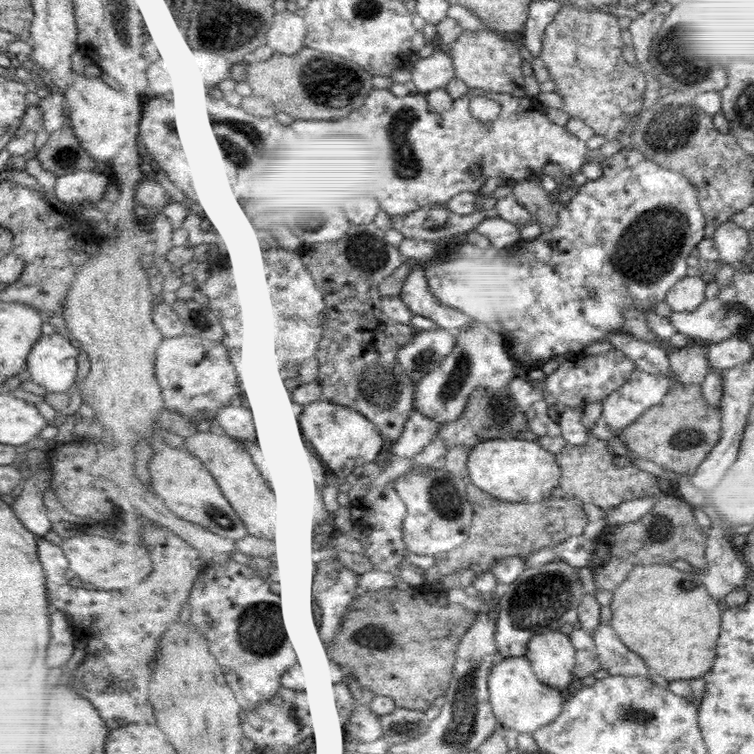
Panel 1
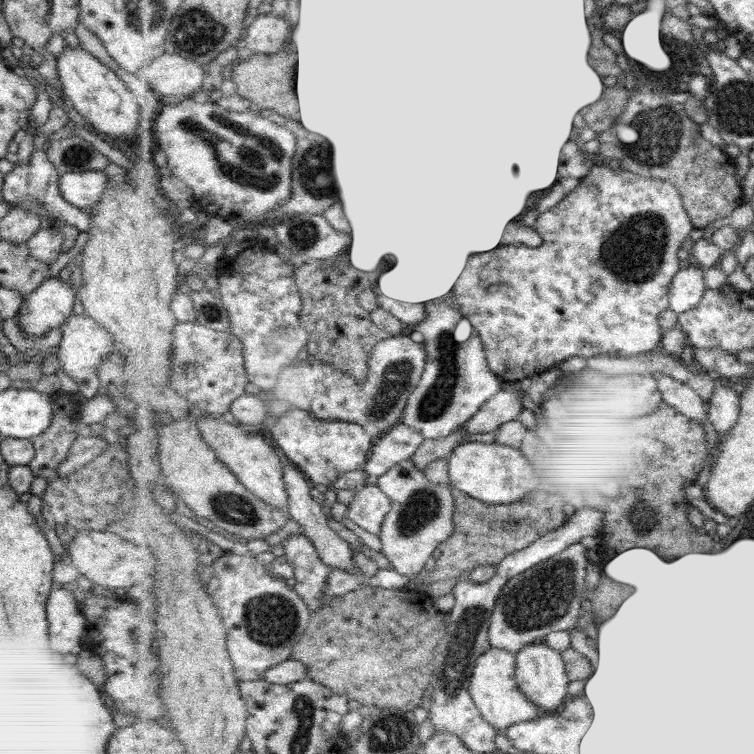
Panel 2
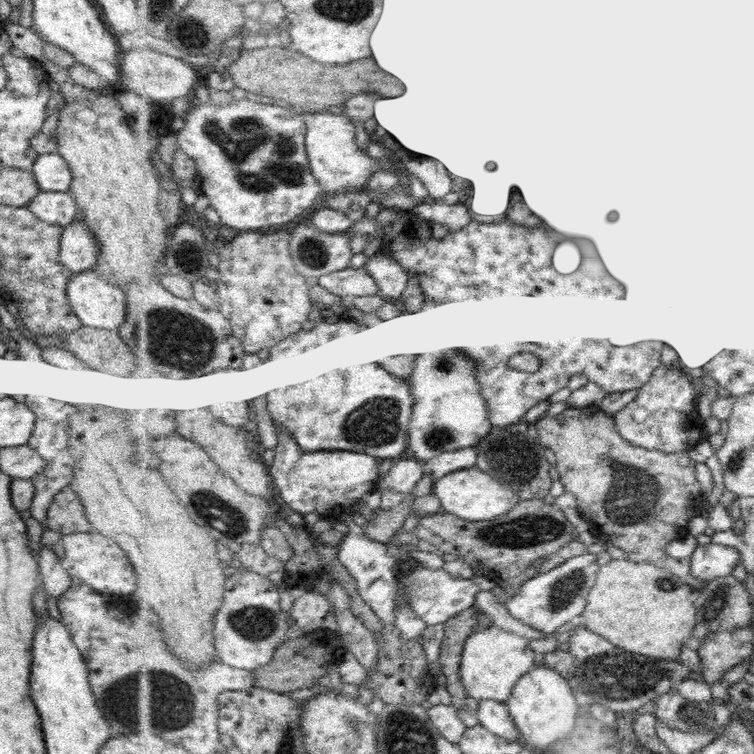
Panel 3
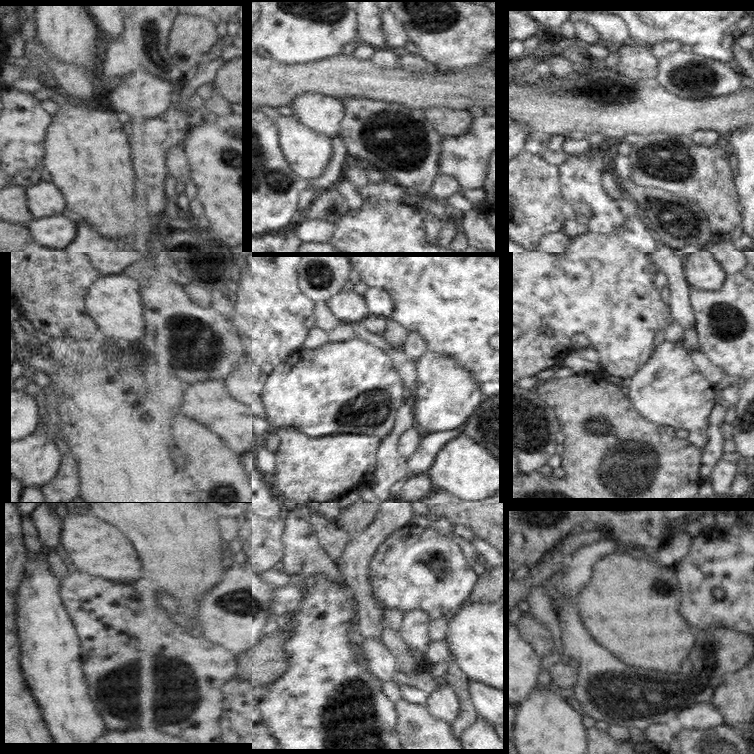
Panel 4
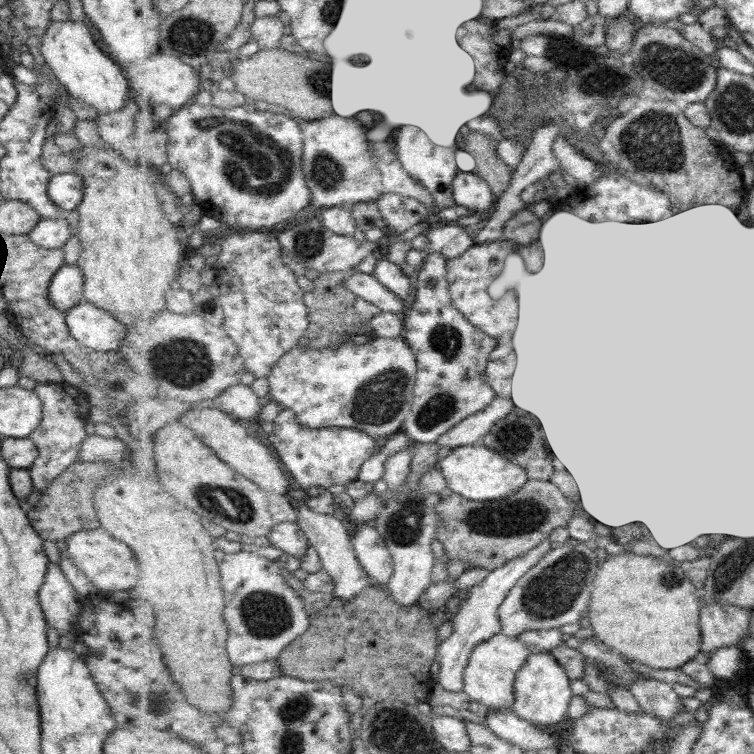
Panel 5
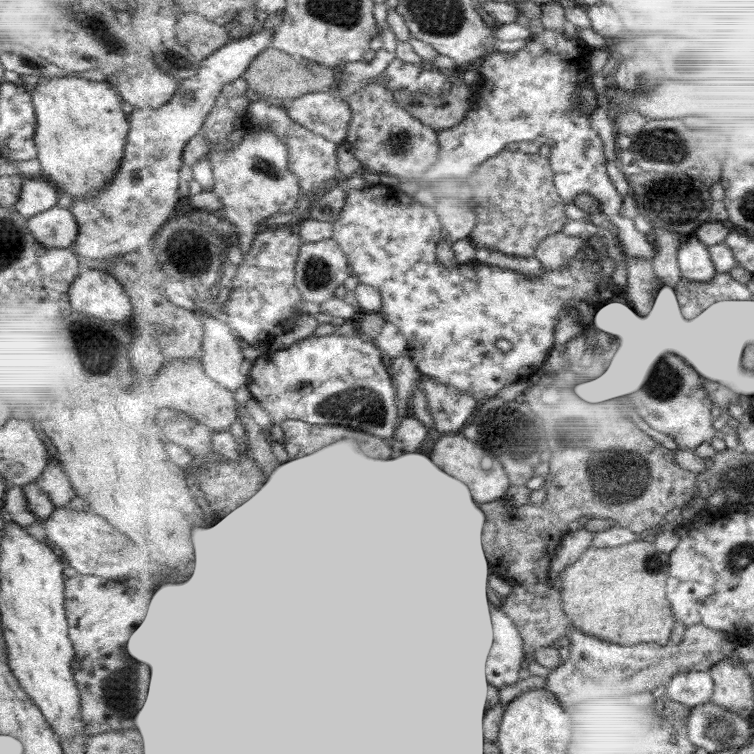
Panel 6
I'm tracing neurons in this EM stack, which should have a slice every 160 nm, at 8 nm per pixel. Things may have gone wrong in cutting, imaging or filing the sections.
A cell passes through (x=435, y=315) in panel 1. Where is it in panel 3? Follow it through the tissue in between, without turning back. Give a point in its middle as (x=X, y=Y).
(x=351, y=284)

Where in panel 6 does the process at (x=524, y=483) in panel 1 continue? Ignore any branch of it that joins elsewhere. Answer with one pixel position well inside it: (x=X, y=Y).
(x=458, y=465)

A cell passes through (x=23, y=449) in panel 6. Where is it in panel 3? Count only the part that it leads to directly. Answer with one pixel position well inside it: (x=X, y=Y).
(x=21, y=462)

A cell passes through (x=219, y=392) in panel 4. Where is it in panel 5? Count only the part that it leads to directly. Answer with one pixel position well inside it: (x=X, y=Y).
(x=231, y=442)

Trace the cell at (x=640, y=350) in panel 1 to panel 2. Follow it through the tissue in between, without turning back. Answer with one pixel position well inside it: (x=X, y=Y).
(x=683, y=398)

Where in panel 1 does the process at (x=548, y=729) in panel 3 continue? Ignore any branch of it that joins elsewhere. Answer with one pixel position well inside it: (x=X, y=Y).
(x=553, y=657)

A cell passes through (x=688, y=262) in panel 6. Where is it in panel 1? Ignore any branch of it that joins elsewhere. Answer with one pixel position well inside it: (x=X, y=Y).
(x=690, y=293)

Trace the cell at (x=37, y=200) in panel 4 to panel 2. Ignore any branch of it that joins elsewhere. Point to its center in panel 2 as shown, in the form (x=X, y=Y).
(x=81, y=189)

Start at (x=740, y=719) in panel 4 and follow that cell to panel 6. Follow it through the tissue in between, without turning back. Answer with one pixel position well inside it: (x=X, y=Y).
(x=734, y=689)

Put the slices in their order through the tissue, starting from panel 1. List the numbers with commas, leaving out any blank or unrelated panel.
1, 2, 5, 3, 4, 6

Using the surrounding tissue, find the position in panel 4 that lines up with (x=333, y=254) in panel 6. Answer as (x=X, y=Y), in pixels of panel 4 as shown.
(x=333, y=261)

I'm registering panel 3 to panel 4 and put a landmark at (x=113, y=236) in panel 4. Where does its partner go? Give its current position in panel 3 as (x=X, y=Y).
(x=113, y=214)

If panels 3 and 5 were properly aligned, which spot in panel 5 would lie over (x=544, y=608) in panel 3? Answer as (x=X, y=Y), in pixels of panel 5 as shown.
(x=543, y=602)

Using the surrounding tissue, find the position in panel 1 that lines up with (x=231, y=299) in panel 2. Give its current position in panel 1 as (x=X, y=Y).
(x=215, y=303)

